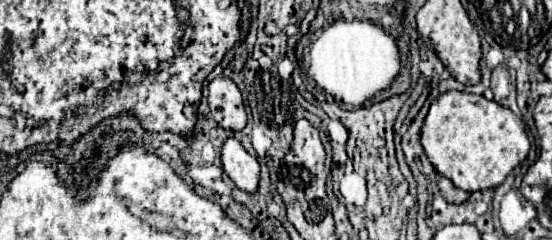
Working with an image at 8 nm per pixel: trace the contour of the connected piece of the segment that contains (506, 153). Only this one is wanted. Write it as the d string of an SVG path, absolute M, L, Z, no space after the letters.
M449 91L431 103L421 143L435 169L467 193L499 187L531 147L523 121L511 109L483 95L461 91Z

